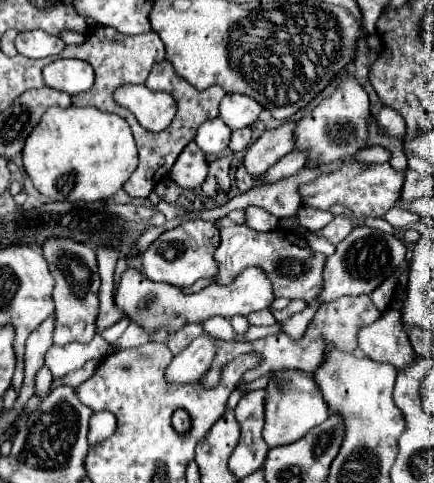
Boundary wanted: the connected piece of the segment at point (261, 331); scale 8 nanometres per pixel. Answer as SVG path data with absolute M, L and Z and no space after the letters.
M278 323L272 326L249 326L247 334L237 334L237 340L255 340L281 332Z

